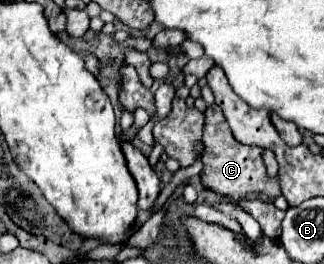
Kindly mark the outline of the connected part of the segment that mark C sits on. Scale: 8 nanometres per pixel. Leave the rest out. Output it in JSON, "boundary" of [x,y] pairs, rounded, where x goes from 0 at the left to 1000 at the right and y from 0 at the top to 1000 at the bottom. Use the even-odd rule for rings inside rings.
{"boundary":[[[648,398],[630,420],[630,587],[623,587],[623,617],[630,640],[617,655],[617,693],[630,701],[630,716],[648,716],[685,746],[716,754],[722,769],[759,746],[821,746],[821,754],[852,754],[864,739],[864,708],[852,678],[827,678],[821,670],[821,633],[815,633],[815,602],[809,602],[809,564],[784,557],[784,549],[747,549],[722,527],[698,443],[685,428],[685,413],[673,398]]]}

